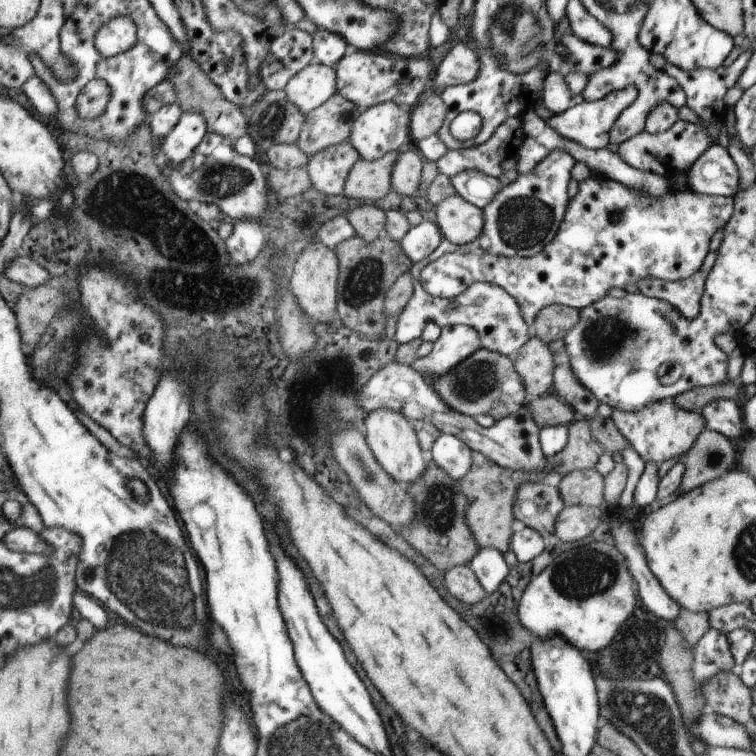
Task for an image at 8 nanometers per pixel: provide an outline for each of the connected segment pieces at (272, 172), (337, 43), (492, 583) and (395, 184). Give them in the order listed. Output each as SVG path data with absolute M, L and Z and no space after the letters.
M270 166L268 184L271 193L277 193L279 200L302 195L312 188L307 167L284 171Z
M319 29L312 35L314 62L333 66L349 49L345 38L327 29Z
M478 547L468 564L487 594L497 590L507 576L507 564L496 548Z
M400 150L392 168L392 188L397 194L415 197L419 186L421 158L410 150Z

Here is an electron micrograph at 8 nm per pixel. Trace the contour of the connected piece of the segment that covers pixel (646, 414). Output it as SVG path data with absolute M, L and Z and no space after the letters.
M658 400L654 403L646 404L645 407L636 411L622 411L613 409L609 418L622 434L622 437L630 444L630 447L637 452L643 462L652 462L655 466L659 466L661 462L668 458L683 455L694 444L694 440L698 438L707 424L700 412L690 411L678 407L671 400Z

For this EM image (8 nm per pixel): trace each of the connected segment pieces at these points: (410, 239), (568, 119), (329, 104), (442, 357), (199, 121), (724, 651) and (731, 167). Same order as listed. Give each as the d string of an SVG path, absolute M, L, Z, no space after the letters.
M423 220L412 226L398 242L408 257L415 262L429 256L441 242L438 225L429 220Z
M625 87L618 91L611 91L602 99L596 101L582 101L571 106L558 115L553 115L545 122L560 134L563 138L570 140L586 149L605 149L608 144L608 132L615 119L624 111L637 96L635 87Z
M335 92L325 103L306 114L306 122L298 140L309 159L325 147L349 140L354 120L361 114L356 104Z
M445 325L440 328L438 338L432 342L432 349L422 357L417 356L412 362L410 367L415 369L422 377L423 380L431 386L440 377L447 374L453 367L457 367L463 359L481 348L479 337L473 327L465 325Z
M184 111L178 125L161 144L161 155L166 159L165 162L181 167L187 159L194 156L198 146L209 132L208 122L202 113Z
M708 627L693 647L692 677L701 686L717 671L735 670L726 635Z
M717 143L707 147L686 172L687 189L695 193L716 197L735 197L738 194L737 165L726 148Z

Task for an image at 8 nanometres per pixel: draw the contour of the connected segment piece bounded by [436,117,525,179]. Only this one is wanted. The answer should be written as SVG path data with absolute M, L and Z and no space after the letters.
M518 117L506 118L496 131L480 145L461 150L449 149L443 156L436 160L436 167L439 173L448 177L455 176L461 171L477 171L484 175L495 177L501 176L503 172L509 172L516 168L518 163L518 148L525 138L522 123Z

